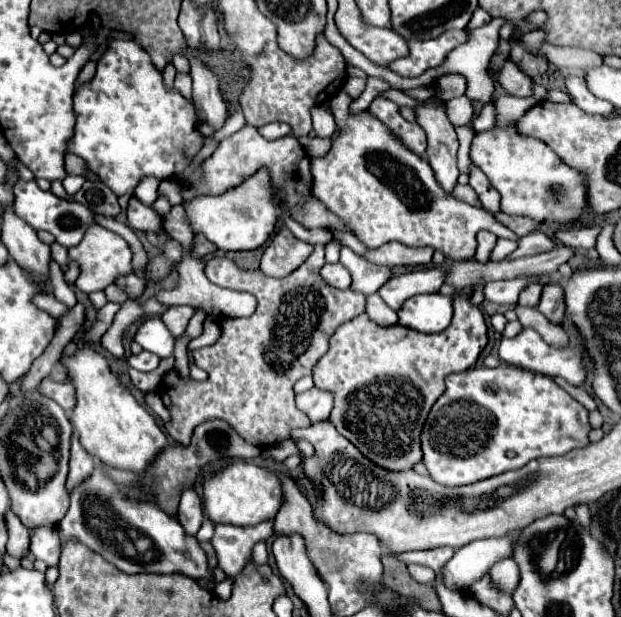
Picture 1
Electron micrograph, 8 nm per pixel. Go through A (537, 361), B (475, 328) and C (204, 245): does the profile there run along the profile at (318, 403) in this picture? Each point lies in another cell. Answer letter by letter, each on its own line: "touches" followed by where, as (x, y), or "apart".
A: apart
B: touches (330, 395)
C: apart

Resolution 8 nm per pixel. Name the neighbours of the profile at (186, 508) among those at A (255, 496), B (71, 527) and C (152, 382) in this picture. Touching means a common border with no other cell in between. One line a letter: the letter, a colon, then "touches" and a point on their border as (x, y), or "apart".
A: touches (201, 509)
B: touches (184, 527)
C: apart

